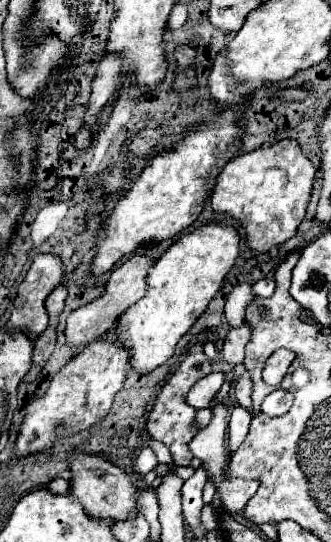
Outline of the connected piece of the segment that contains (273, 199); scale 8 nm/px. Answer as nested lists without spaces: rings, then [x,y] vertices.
[[[279,140],[269,148],[255,148],[243,156],[235,156],[225,164],[221,174],[217,176],[217,184],[211,196],[211,208],[217,212],[227,212],[233,218],[241,222],[241,226],[247,230],[247,246],[255,252],[269,252],[273,246],[283,244],[289,240],[297,226],[301,224],[309,198],[311,198],[311,186],[315,168],[307,166],[307,158],[303,156],[297,140]]]

